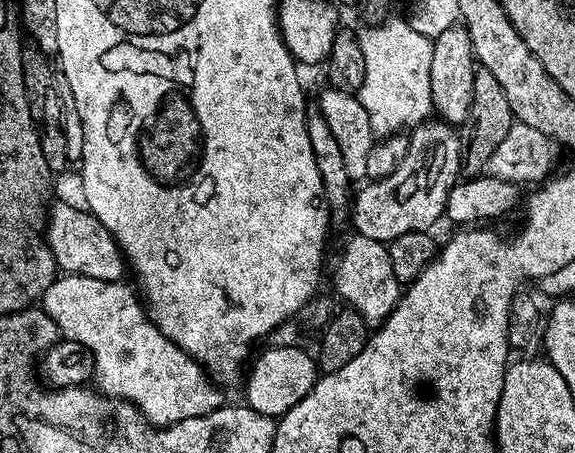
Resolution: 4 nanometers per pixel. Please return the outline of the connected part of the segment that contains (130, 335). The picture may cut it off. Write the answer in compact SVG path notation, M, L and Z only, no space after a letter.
M93 279L90 283L92 291L77 290L74 297L68 300L72 307L72 331L88 331L86 349L92 351L96 362L95 386L113 399L127 399L140 408L144 418L153 427L169 427L170 424L183 419L197 419L199 415L217 411L222 406L222 399L219 389L212 387L213 380L195 359L191 359L182 348L174 346L151 323L137 292L131 286L128 288L126 284L124 281L103 283Z

